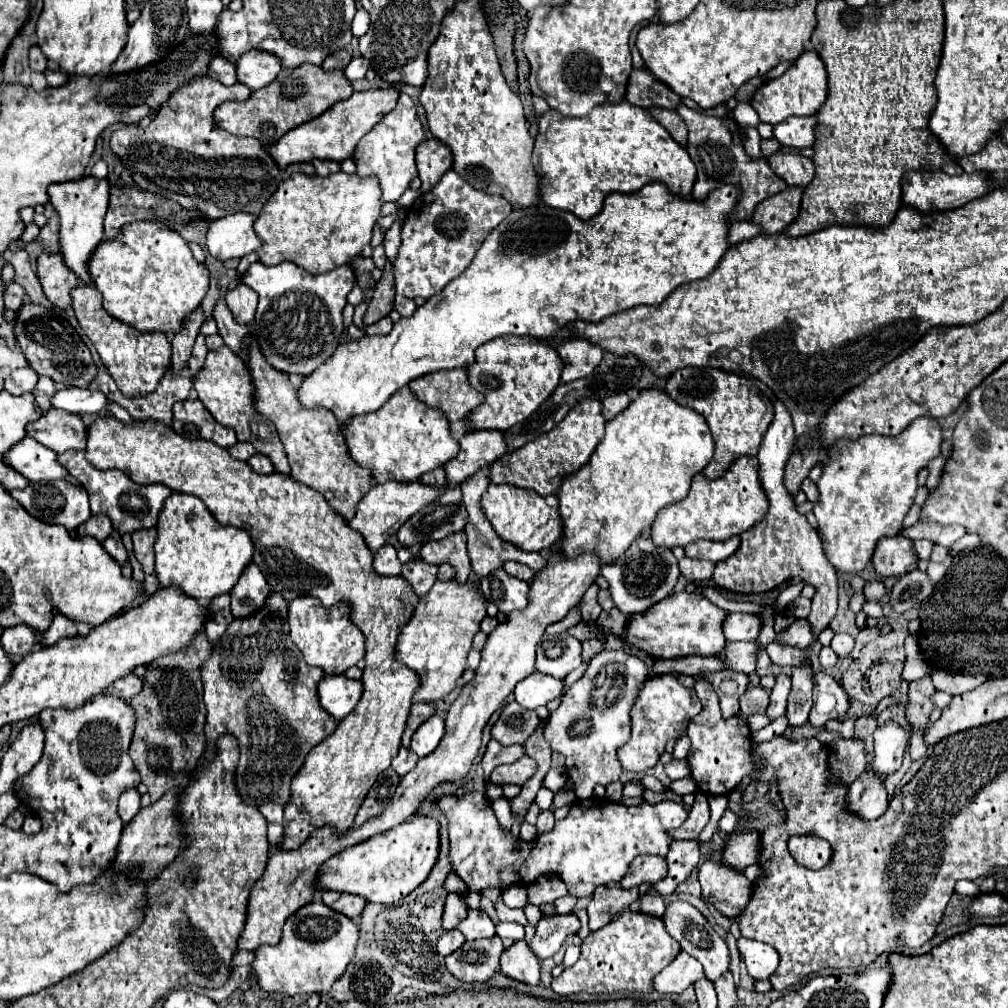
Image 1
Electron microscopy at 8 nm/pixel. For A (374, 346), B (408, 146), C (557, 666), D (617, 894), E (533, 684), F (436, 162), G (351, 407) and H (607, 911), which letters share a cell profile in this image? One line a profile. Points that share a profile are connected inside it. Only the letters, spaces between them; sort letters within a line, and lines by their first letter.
A G
B
C
D H
E
F

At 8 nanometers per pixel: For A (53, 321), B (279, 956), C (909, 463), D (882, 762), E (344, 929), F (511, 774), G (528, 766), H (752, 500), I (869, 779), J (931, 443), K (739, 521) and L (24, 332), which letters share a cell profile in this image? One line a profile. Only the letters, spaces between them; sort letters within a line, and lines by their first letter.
A L
B E
C J
D
F G
H K
I

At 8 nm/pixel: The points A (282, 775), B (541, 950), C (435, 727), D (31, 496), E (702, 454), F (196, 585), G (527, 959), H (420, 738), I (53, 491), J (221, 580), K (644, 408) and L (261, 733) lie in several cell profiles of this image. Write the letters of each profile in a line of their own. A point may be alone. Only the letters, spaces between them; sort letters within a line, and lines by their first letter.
A L
B
C H
D I
E K
F J
G

